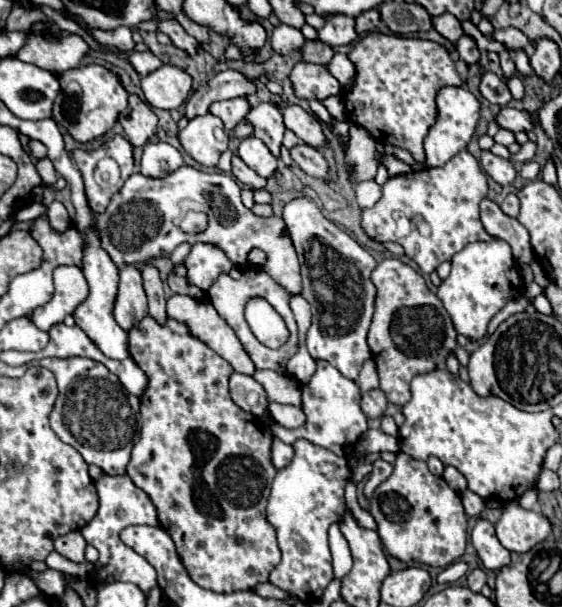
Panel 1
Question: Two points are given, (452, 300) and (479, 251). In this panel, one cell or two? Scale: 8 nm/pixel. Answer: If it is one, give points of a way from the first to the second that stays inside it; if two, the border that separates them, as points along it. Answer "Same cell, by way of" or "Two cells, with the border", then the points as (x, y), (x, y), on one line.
Same cell, by way of (457, 287), (470, 279), (470, 260)

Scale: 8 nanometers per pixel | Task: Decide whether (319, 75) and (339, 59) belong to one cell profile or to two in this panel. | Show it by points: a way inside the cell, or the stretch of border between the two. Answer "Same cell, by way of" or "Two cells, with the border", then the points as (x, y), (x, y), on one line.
Two cells, with the border (327, 67), (327, 70), (329, 70), (329, 72), (331, 72), (331, 74), (340, 82), (341, 92)

